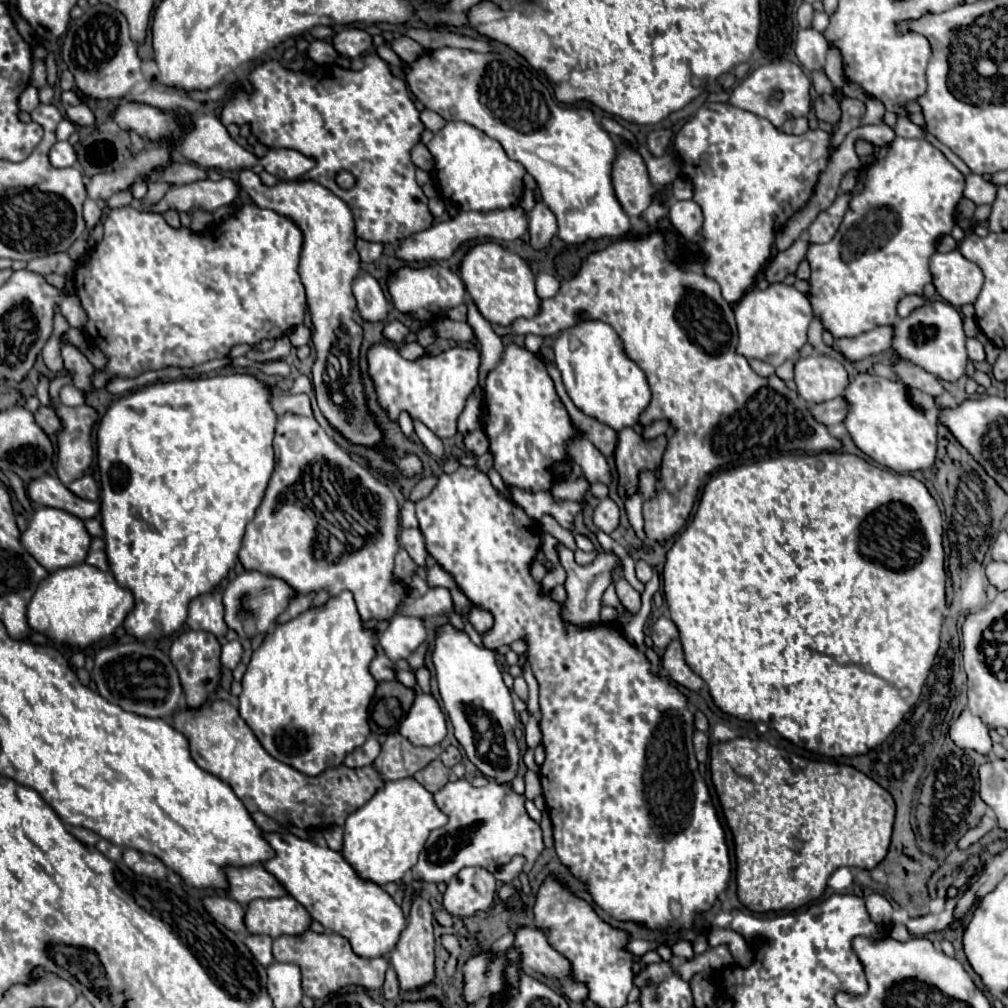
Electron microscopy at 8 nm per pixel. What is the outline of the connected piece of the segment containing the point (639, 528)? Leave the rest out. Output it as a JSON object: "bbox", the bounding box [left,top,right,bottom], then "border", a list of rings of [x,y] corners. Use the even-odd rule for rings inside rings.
{"bbox":[625,492,647,542],"border":[[[633,492],[631,496],[625,498],[625,512],[627,512],[627,518],[631,522],[631,526],[635,528],[637,536],[647,542],[647,536],[643,532],[643,514],[641,514],[641,506],[643,506],[643,498],[639,492]]]}

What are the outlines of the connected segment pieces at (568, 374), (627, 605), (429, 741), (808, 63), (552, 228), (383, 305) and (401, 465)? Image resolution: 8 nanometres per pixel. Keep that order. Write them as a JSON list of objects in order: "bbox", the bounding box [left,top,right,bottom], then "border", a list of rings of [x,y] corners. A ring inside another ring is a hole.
[{"bbox":[553,314,651,432],"border":[[[579,314],[579,320],[571,328],[567,328],[555,336],[553,352],[555,352],[555,364],[563,376],[565,390],[567,390],[569,398],[573,400],[573,404],[581,412],[611,426],[615,432],[637,424],[639,414],[645,410],[645,406],[651,400],[651,390],[649,390],[649,384],[647,384],[643,370],[625,354],[619,334],[609,324],[605,324],[601,320],[585,320]]]},{"bbox":[615,578,641,614],"border":[[[619,578],[615,582],[615,590],[617,590],[617,598],[621,602],[621,606],[629,612],[629,614],[637,614],[641,608],[641,596],[635,588],[631,588],[631,584],[625,578]]]},{"bbox":[399,690,445,746],"border":[[[417,690],[415,702],[399,726],[399,734],[415,746],[435,746],[445,738],[445,714],[433,694]]]},{"bbox":[795,28,829,72],"border":[[[813,28],[799,30],[795,54],[797,54],[799,62],[805,66],[805,70],[809,70],[809,72],[817,72],[817,70],[823,72],[827,48],[829,48],[827,40],[817,30],[813,30]]]},{"bbox":[529,204,557,250],"border":[[[537,204],[531,212],[529,212],[529,244],[535,250],[543,250],[549,246],[551,238],[557,234],[557,220],[553,216],[553,212],[549,212],[549,208],[545,208],[545,204]]]},{"bbox":[353,274,389,322],"border":[[[361,274],[355,278],[353,294],[357,298],[357,308],[361,312],[361,318],[367,322],[383,322],[389,314],[389,304],[385,300],[385,294],[377,280],[369,274]]]},{"bbox":[391,454,423,478],"border":[[[407,454],[403,458],[393,458],[391,462],[397,464],[401,476],[405,476],[405,478],[413,478],[413,476],[421,474],[421,470],[423,470],[423,462],[417,454]]]}]

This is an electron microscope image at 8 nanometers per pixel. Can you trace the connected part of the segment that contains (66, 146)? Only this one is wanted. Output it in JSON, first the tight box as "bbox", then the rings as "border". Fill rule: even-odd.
{"bbox":[49,142,77,168],"border":[[[55,142],[55,146],[49,152],[49,160],[55,168],[67,168],[67,166],[75,166],[77,156],[69,142]]]}

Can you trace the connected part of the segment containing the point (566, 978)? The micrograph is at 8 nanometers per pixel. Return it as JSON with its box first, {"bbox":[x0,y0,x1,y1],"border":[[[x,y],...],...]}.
{"bbox":[513,928,589,1002],"border":[[[523,928],[513,944],[521,948],[523,964],[549,978],[569,1002],[583,1002],[589,998],[587,986],[573,978],[571,962],[549,944],[543,932]]]}

